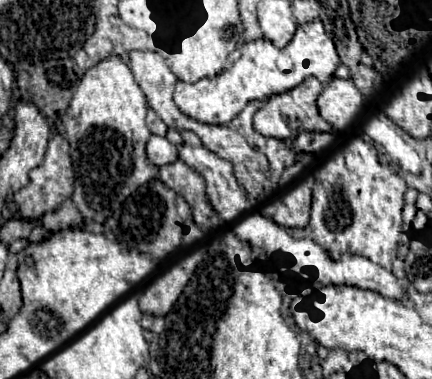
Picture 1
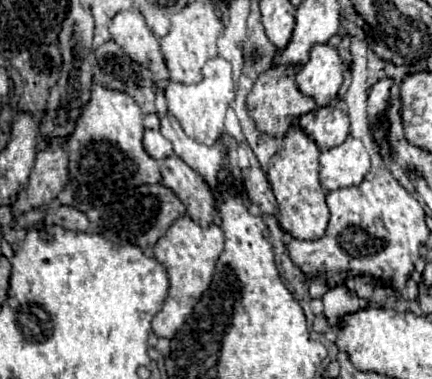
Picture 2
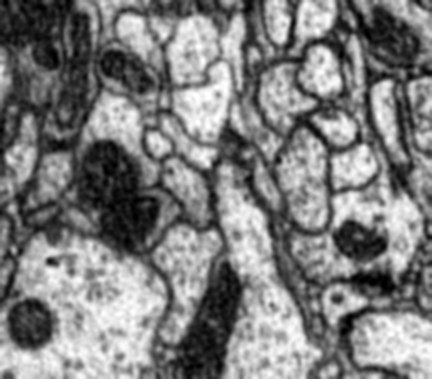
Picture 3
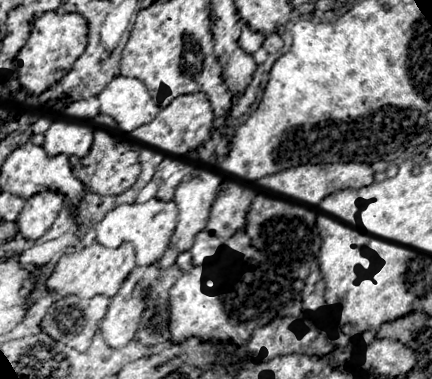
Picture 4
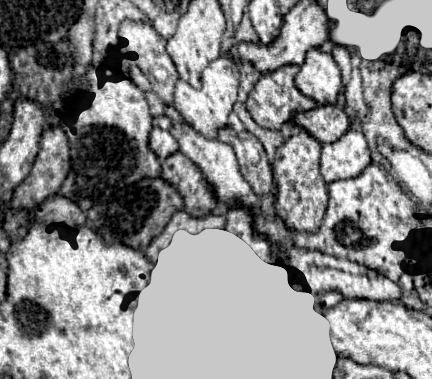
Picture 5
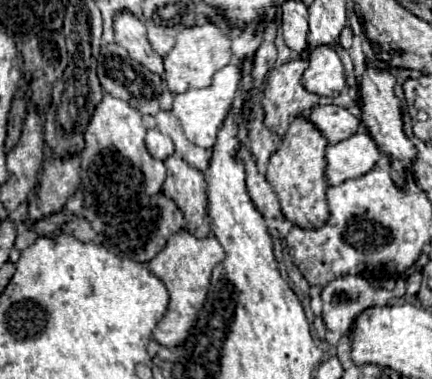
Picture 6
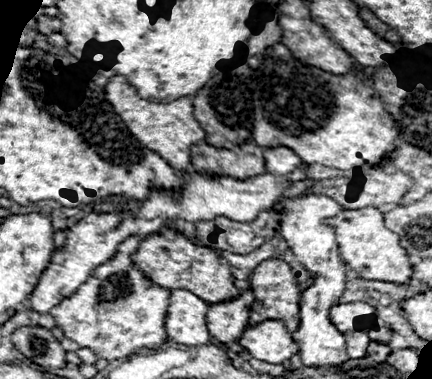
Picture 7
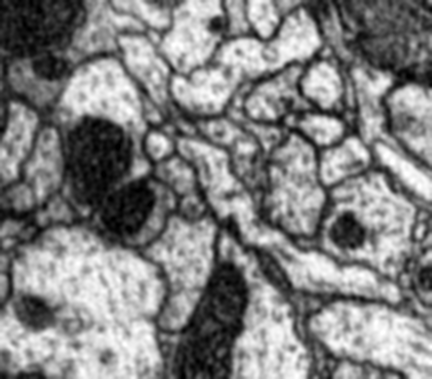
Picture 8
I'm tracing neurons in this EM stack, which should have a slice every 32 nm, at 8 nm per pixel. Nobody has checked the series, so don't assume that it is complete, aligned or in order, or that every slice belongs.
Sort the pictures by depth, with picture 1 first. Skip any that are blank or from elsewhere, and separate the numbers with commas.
1, 8, 7, 5, 4, 2, 3, 6

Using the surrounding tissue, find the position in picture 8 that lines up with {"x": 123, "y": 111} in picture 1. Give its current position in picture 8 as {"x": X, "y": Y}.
{"x": 118, "y": 103}

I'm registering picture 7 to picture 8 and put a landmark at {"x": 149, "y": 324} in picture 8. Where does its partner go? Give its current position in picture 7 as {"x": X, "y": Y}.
{"x": 127, "y": 69}

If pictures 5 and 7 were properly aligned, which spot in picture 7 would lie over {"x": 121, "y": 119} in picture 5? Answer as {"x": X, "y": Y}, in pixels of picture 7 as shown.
{"x": 324, "y": 133}

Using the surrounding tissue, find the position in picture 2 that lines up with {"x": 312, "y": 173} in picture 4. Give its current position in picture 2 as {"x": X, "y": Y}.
{"x": 197, "y": 284}

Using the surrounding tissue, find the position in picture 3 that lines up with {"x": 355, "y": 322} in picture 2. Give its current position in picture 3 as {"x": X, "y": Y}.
{"x": 354, "y": 321}

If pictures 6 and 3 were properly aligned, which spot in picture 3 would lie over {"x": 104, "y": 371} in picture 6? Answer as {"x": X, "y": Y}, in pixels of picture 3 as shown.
{"x": 110, "y": 378}

